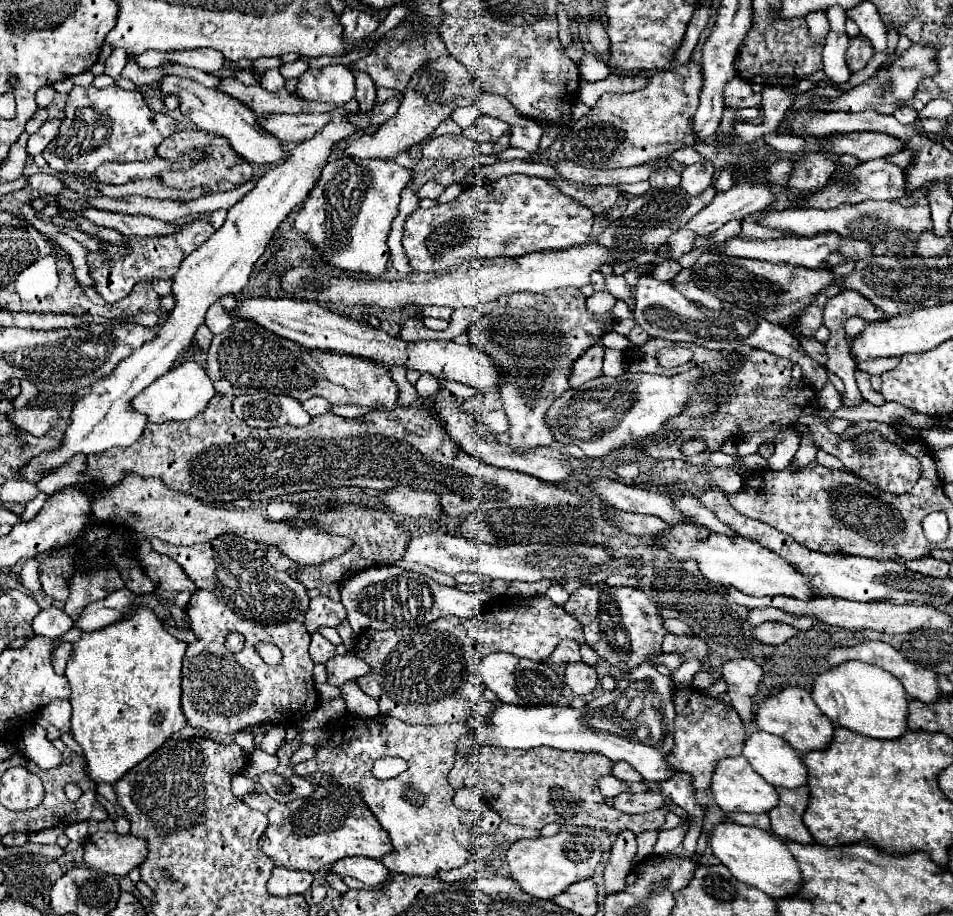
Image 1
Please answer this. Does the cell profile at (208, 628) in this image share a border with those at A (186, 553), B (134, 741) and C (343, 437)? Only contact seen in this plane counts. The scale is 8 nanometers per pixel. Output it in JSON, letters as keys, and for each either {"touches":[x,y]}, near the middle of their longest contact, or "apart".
{"A":{"touches":[227,604]},"B":{"touches":[181,687]},"C":"apart"}

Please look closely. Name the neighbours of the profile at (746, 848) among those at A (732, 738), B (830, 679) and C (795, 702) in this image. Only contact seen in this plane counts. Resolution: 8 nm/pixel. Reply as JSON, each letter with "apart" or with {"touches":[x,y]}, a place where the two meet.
{"A":"apart","B":"apart","C":"apart"}

